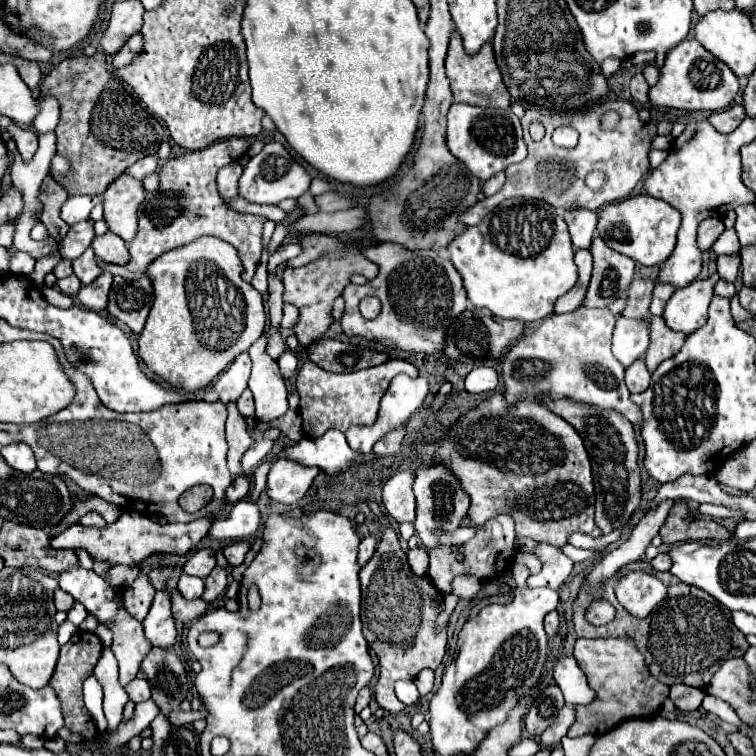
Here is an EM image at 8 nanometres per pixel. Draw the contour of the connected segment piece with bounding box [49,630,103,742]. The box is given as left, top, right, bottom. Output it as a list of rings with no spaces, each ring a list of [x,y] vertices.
[[[77,630],[73,634],[71,640],[79,640],[79,642],[67,642],[65,646],[61,646],[61,654],[59,654],[59,660],[57,660],[57,666],[55,666],[55,674],[51,676],[51,682],[49,686],[55,690],[61,706],[63,706],[63,718],[65,718],[65,726],[83,736],[87,742],[93,742],[97,738],[97,726],[89,714],[89,710],[85,708],[83,704],[83,698],[81,698],[81,684],[87,676],[93,674],[93,668],[101,656],[101,650],[103,650],[103,644],[101,640],[93,634],[93,632],[81,632]]]

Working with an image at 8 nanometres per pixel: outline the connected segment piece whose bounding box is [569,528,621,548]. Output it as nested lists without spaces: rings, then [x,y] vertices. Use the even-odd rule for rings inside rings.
[[[619,528],[619,530],[613,530],[613,532],[607,534],[607,536],[601,536],[601,538],[597,538],[597,540],[591,538],[591,536],[587,536],[587,534],[573,534],[573,536],[569,538],[569,544],[577,546],[577,548],[601,548],[601,546],[607,546],[607,544],[619,540],[619,538],[621,538],[621,528]]]

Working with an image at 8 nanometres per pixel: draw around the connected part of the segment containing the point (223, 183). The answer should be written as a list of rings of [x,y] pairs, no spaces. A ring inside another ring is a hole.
[[[235,162],[231,166],[225,166],[217,174],[217,190],[223,200],[233,200],[239,196],[239,178],[243,174],[243,168]]]

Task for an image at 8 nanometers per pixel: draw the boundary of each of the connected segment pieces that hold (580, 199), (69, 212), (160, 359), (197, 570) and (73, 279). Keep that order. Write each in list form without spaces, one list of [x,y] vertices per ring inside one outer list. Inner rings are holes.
[[[607,98],[605,102],[599,102],[583,112],[555,112],[555,110],[539,108],[539,106],[525,108],[525,112],[527,114],[521,120],[521,124],[525,128],[525,142],[527,142],[527,150],[529,150],[527,158],[519,164],[509,166],[505,170],[507,182],[505,182],[503,190],[477,202],[475,206],[471,206],[471,210],[463,212],[463,216],[459,218],[461,224],[465,224],[465,226],[479,224],[479,220],[485,214],[489,214],[495,206],[499,206],[507,198],[541,198],[541,200],[549,202],[551,206],[555,206],[557,210],[567,210],[567,208],[597,210],[605,204],[625,200],[633,192],[633,188],[639,184],[639,180],[649,172],[649,166],[593,166],[593,156],[609,156],[609,158],[613,156],[615,158],[615,156],[647,156],[649,154],[651,138],[657,134],[657,128],[651,122],[641,122],[637,116],[637,108],[627,100]],[[609,110],[619,112],[621,120],[619,120],[617,128],[607,132],[601,126],[601,116]],[[531,120],[539,120],[545,126],[545,138],[541,142],[535,142],[529,136]],[[559,126],[571,126],[579,132],[579,144],[573,150],[553,146],[551,132]],[[591,170],[603,170],[607,174],[607,184],[599,192],[593,192],[585,186],[585,176]]]
[[[75,196],[73,200],[67,200],[67,206],[61,206],[61,218],[71,226],[81,220],[89,218],[89,212],[95,204],[99,204],[101,196]]]
[[[201,236],[187,246],[165,252],[149,264],[147,276],[151,278],[155,300],[139,336],[139,356],[171,386],[179,386],[187,392],[203,390],[241,352],[247,352],[249,346],[263,336],[267,322],[263,298],[251,284],[241,278],[241,272],[243,264],[239,252],[215,236]]]
[[[201,548],[195,550],[187,562],[183,564],[183,572],[189,576],[199,576],[199,578],[207,578],[209,572],[215,568],[215,552],[211,548]]]
[[[71,274],[71,276],[63,278],[63,280],[57,280],[57,288],[59,288],[63,294],[73,296],[73,294],[77,294],[77,290],[81,288],[81,282],[79,282],[79,278],[77,278],[75,274]]]

